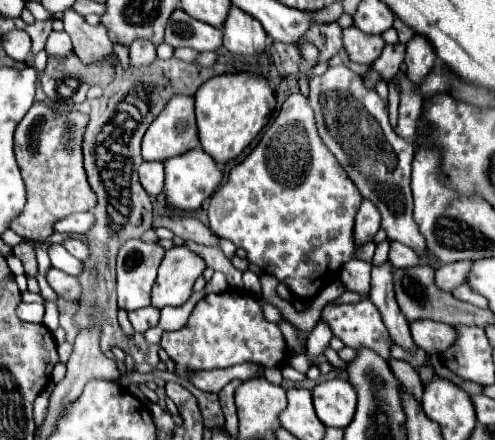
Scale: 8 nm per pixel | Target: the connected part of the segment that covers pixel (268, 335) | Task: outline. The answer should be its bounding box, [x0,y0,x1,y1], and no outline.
[159,290,287,380]

